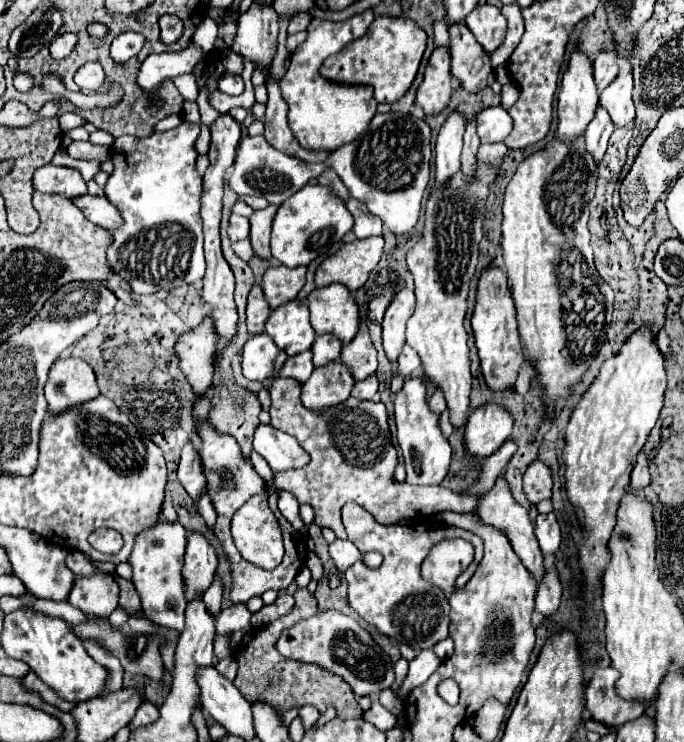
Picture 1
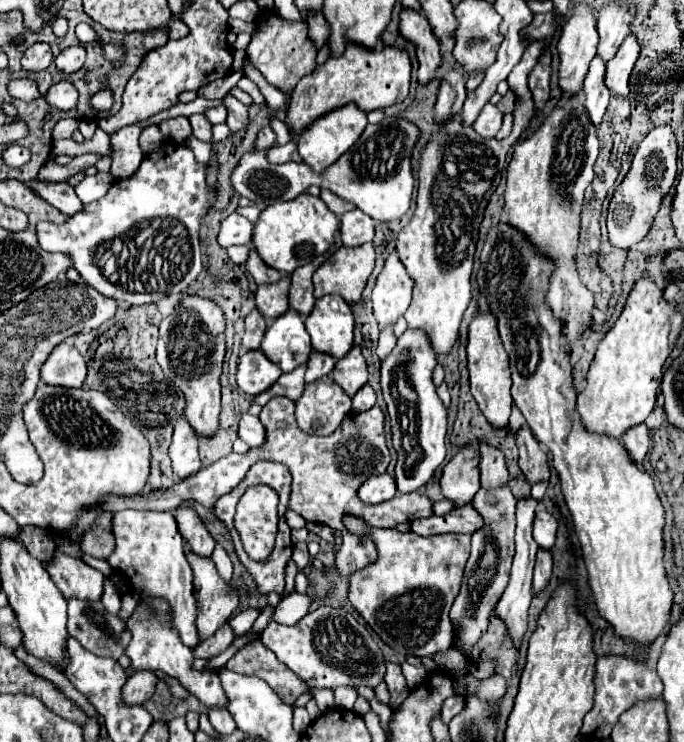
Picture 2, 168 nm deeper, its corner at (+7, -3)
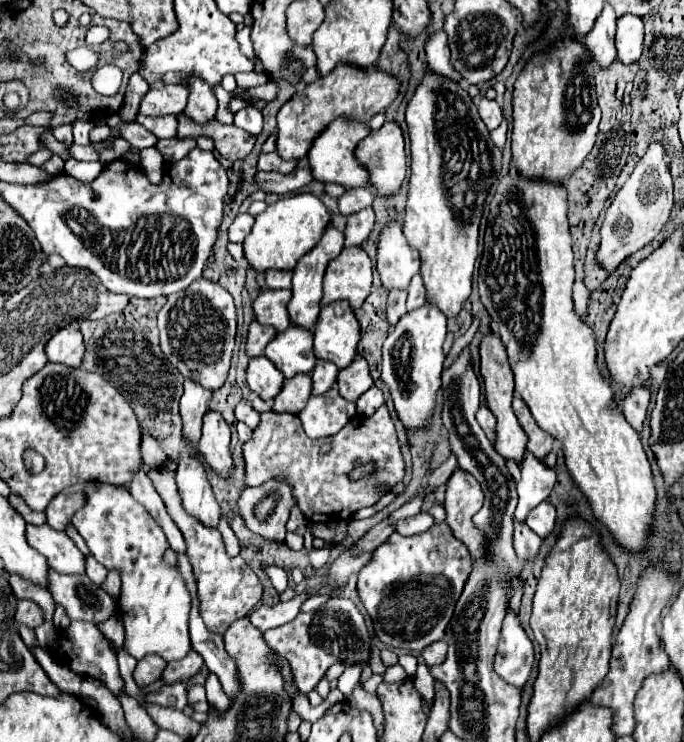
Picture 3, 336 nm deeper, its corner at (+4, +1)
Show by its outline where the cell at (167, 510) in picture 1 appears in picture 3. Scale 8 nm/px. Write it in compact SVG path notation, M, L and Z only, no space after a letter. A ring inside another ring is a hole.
M143 432L140 445L143 464L152 468L167 461L168 455L163 447L150 434Z

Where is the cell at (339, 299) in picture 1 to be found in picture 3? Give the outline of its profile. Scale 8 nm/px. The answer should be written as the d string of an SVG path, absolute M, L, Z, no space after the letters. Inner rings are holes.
M333 302L321 308L315 336L315 356L333 362L339 370L349 366L357 354L359 322L349 302Z

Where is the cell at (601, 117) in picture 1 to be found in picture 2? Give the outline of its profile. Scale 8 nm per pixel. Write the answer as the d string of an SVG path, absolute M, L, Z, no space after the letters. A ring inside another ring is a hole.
M596 56L590 62L590 70L584 80L584 92L586 92L584 106L586 106L586 114L588 114L590 122L596 128L602 124L602 118L606 114L606 108L608 108L608 102L612 96L612 92L606 90L606 84L604 84L604 70L606 70L604 62Z

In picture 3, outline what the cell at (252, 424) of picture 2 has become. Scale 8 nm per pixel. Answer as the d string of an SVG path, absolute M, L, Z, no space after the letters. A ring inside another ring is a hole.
M241 400L235 408L235 418L239 422L245 422L249 428L255 428L259 424L259 412L253 410L253 406L247 400Z

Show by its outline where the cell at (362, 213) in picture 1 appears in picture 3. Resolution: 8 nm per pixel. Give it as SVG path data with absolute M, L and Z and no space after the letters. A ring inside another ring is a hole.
M365 208L349 216L347 228L345 228L345 246L359 246L373 230L373 220L375 220L373 208Z

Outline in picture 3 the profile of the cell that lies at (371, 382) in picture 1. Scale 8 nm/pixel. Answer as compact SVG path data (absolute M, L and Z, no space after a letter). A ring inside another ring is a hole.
M373 386L371 390L367 390L367 392L357 400L357 414L361 414L361 416L373 416L383 404L385 404L383 392L381 392L377 386Z

